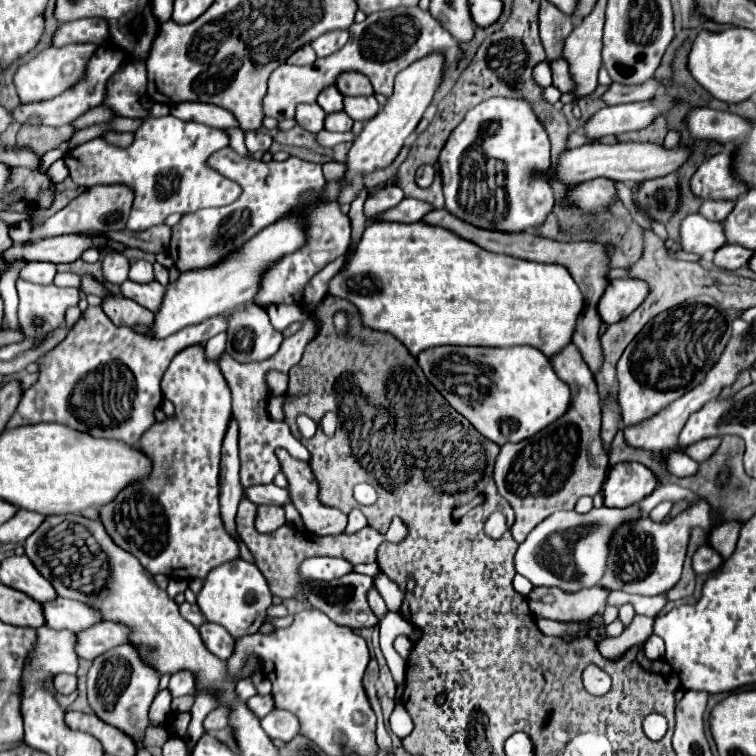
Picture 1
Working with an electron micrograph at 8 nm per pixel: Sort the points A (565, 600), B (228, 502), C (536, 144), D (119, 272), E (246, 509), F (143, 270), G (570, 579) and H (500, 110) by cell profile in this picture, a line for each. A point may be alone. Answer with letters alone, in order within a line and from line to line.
A
B
C H
D
E
F
G

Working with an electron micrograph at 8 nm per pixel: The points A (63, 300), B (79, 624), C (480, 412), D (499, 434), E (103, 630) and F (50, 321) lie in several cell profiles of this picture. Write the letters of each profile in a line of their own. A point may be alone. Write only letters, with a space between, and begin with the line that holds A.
A F
B
C D
E

